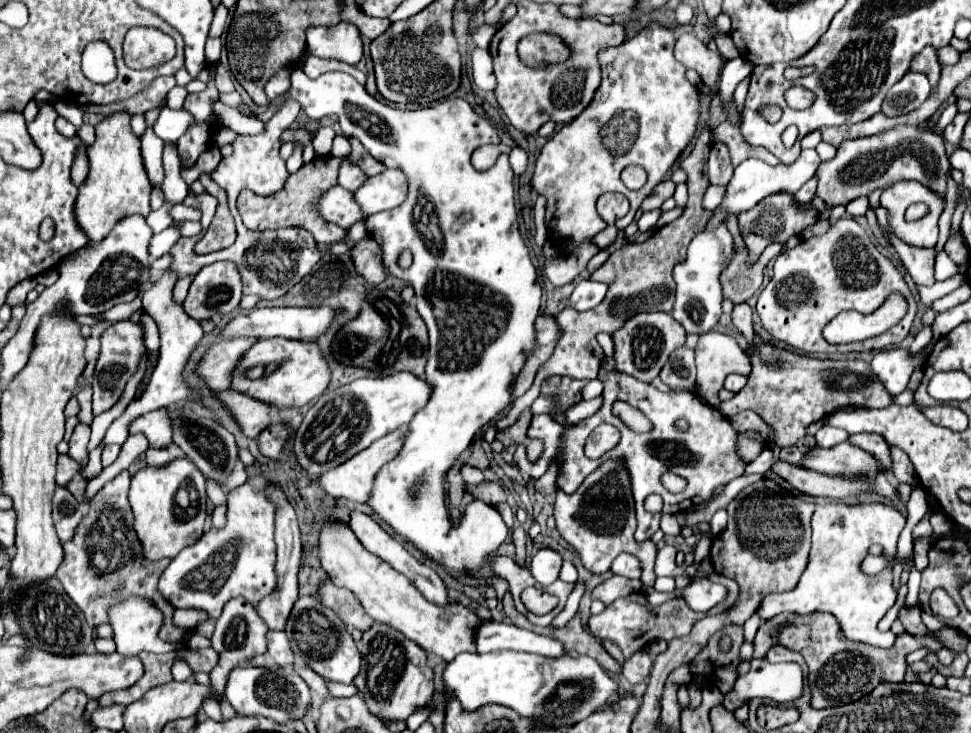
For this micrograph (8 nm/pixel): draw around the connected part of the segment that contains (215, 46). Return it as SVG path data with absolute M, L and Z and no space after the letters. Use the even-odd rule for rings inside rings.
M209 38L207 40L207 46L205 46L205 50L207 50L207 58L211 60L211 62L218 62L221 55L222 50L222 42L219 38Z

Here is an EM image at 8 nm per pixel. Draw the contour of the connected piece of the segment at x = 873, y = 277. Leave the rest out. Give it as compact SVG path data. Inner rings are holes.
M839 218L825 234L803 240L797 248L783 250L779 254L773 264L773 278L759 294L757 312L771 336L789 344L791 348L811 354L837 356L873 348L883 350L899 344L909 334L909 328L917 314L917 302L897 266L873 246L863 226L853 218ZM893 290L899 290L909 302L909 312L897 326L875 338L851 344L831 344L823 338L823 328L837 314L845 310L869 314L877 310L883 304L885 296Z

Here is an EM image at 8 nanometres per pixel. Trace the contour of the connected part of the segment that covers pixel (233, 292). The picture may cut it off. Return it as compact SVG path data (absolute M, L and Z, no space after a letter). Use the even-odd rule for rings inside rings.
M231 262L203 266L189 286L183 310L197 322L211 320L217 314L229 314L239 306L241 278Z

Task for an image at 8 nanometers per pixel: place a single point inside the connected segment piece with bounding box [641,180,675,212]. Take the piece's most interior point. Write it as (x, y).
(662, 191)

